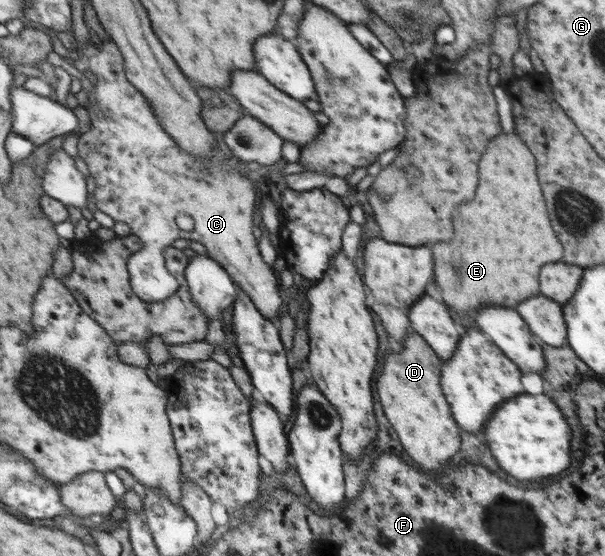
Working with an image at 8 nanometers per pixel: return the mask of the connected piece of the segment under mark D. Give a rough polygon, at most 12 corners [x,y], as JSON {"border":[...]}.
{"border":[[417,333],[375,391],[413,463],[439,469],[459,429],[439,359]]}

